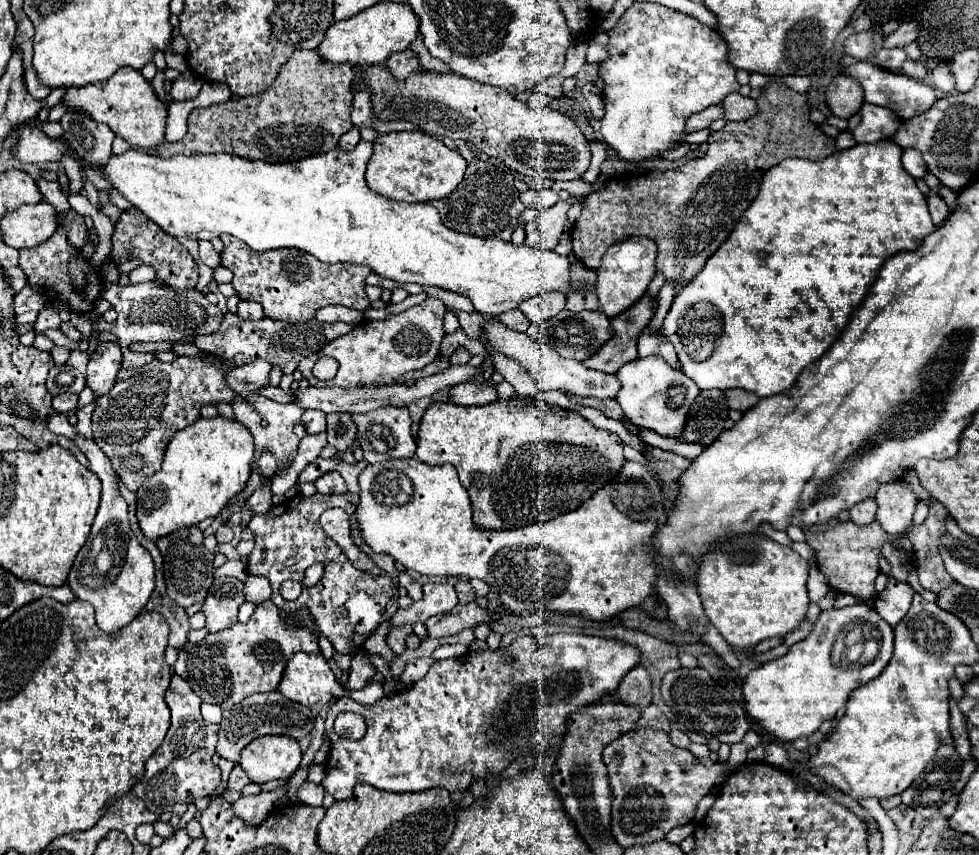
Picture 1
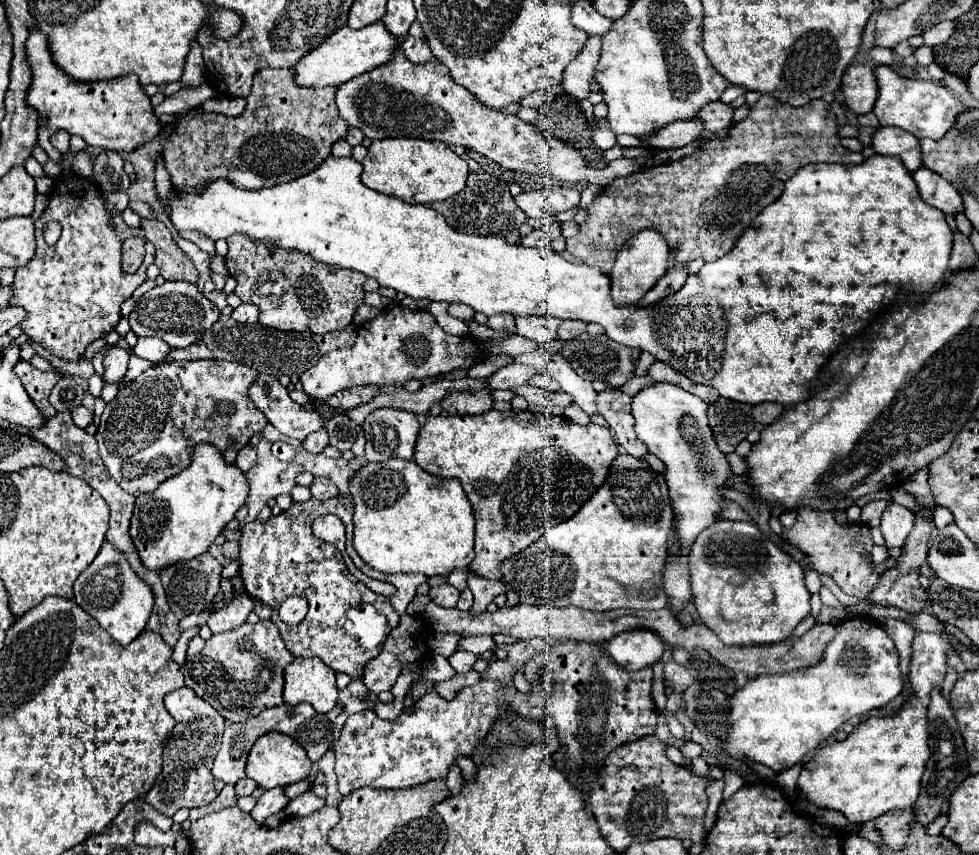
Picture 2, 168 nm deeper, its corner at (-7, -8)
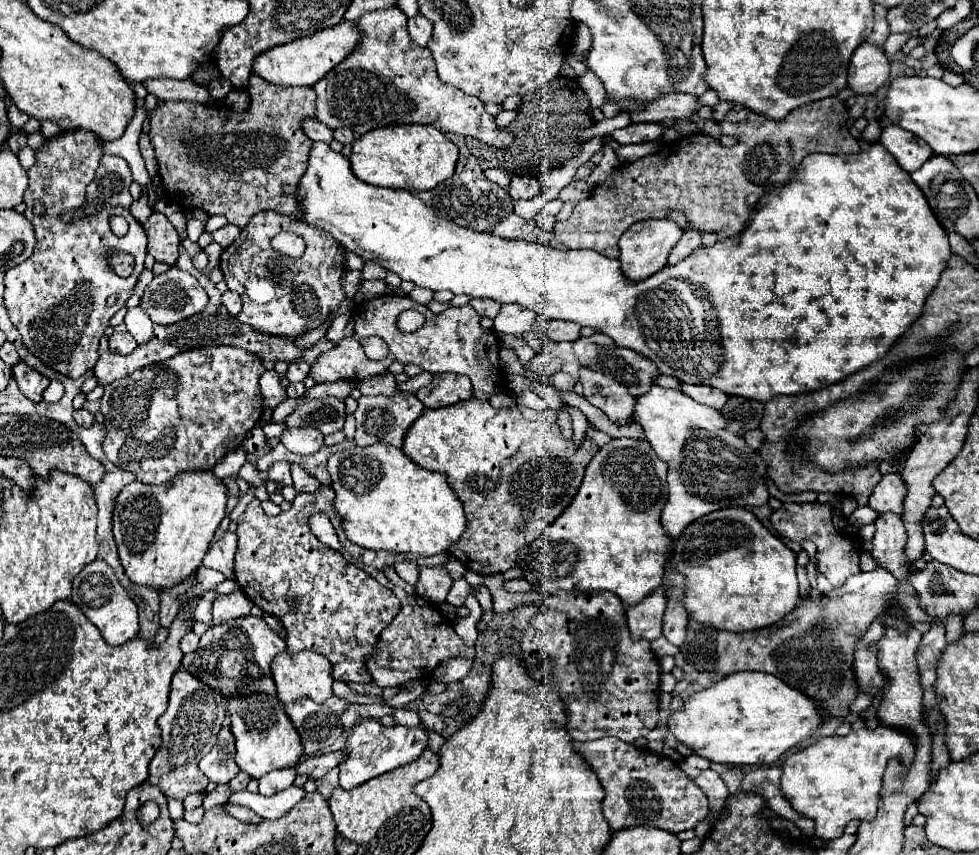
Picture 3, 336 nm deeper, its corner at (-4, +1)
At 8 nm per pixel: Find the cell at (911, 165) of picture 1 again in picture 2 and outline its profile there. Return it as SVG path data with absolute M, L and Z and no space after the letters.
M921 167L913 173L913 179L919 187L919 193L921 193L923 201L927 201L929 205L933 205L939 211L949 213L949 215L955 215L957 211L963 211L961 197L955 191L955 187L951 187L949 181L945 181L937 173L929 171L927 167Z

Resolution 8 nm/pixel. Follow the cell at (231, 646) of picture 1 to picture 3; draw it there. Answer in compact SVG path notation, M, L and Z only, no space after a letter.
M248 614L244 618L236 618L226 624L210 626L208 632L200 638L198 650L182 658L182 668L192 672L194 676L200 676L204 684L220 692L224 698L248 692L276 694L270 676L270 664L274 656L284 650L286 642L264 622L264 618Z

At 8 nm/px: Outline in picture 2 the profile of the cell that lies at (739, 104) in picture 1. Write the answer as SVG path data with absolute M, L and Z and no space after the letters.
M717 101L717 103L711 103L711 105L705 105L703 107L703 113L699 115L699 119L705 121L707 129L717 133L717 131L723 131L723 129L729 129L733 125L733 107L723 103L723 101Z

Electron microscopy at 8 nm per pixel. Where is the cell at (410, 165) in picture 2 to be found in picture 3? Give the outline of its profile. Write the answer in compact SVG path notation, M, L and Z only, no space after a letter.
M402 124L376 128L362 134L352 144L350 166L356 178L372 186L402 190L432 190L452 176L458 160L458 148L444 132L430 124Z

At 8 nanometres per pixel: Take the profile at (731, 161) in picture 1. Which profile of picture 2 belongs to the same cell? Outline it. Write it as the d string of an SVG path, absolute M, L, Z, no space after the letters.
M761 95L761 99L751 107L751 113L729 129L725 141L705 141L697 153L685 159L611 181L587 207L589 221L581 225L581 231L575 237L567 239L567 251L585 265L597 267L601 273L609 275L623 243L643 229L655 229L671 247L675 267L689 265L695 259L703 259L707 263L715 261L731 251L751 221L781 195L783 183L799 167L809 163L861 163L865 159L861 153L849 151L841 145L837 129L835 117L823 99L815 99L805 107L791 107L771 95Z

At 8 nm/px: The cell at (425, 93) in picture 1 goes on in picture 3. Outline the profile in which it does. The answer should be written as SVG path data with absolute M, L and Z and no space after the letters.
M398 6L364 14L354 26L362 34L358 46L312 86L318 96L318 122L332 130L350 128L358 134L394 124L432 124L444 134L474 136L486 144L510 146L510 134L494 124L494 116L484 110L476 96L464 94L438 78L432 52L410 40L406 16Z

